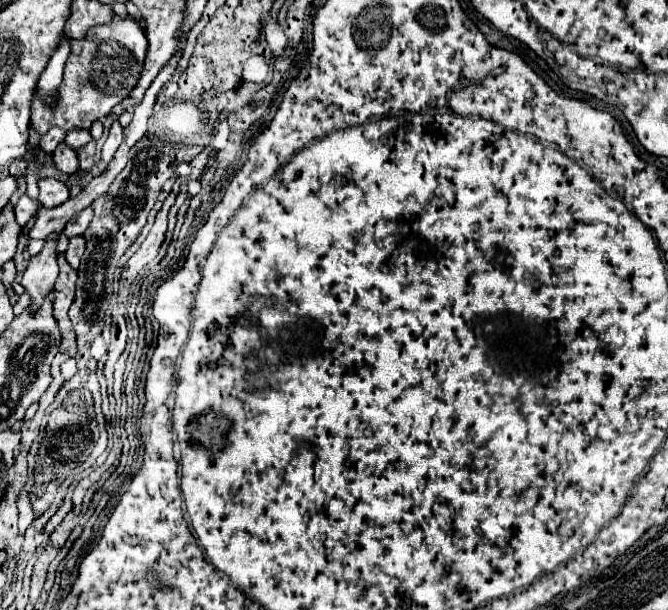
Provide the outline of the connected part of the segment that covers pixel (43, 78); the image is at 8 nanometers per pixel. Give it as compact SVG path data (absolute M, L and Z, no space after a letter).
M62 36L60 38L60 44L58 48L54 50L52 58L48 60L48 66L44 68L44 72L40 74L40 80L38 80L38 92L40 96L46 100L46 102L52 102L54 96L56 96L56 90L62 82L62 70L64 70L64 62L68 60L68 54L70 54L70 38Z

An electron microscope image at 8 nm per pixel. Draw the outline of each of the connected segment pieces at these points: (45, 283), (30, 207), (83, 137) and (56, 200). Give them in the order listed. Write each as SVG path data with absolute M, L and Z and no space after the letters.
M46 242L42 252L36 258L30 258L26 272L22 274L22 286L30 292L32 310L36 310L36 306L40 306L40 302L44 302L44 298L52 290L56 278L58 278L56 242Z
M26 194L20 196L20 200L18 200L16 208L14 208L14 212L16 212L16 222L18 222L20 226L24 226L24 224L32 218L32 214L36 212L36 208L38 208L38 202L30 200Z
M70 130L70 132L66 134L66 138L64 138L64 144L66 144L66 146L72 146L72 148L76 150L76 148L88 144L90 140L92 140L90 130Z
M44 178L44 180L40 180L38 188L40 188L40 198L38 200L46 208L60 206L60 204L64 204L70 198L68 186L64 182L56 180L56 178Z

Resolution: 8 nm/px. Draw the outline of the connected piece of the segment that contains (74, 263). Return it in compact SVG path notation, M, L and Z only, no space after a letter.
M82 236L70 238L68 250L66 250L66 260L68 260L68 264L70 264L72 268L78 268L80 258L82 258L82 254L84 254L84 244L86 244L86 240L84 240Z

